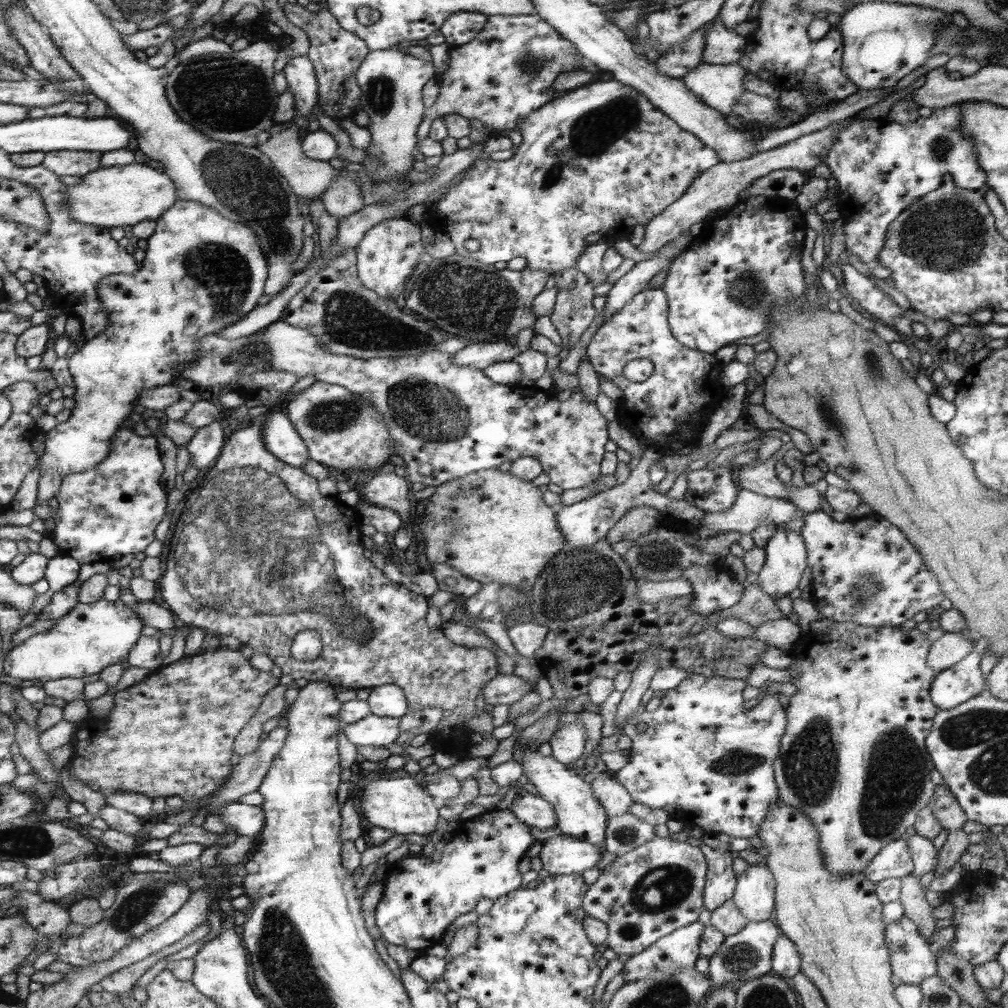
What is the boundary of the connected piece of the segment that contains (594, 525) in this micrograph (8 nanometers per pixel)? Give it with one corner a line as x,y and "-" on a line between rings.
646,448
641,454
642,458
639,464
630,470
628,479
622,484
617,484
609,489
604,489
591,497
585,498
576,504
563,506
558,508
557,520
559,527
565,536
565,540
573,548
581,548
582,546
592,546
599,540
602,540
608,534
608,530
614,527
628,511
633,510
637,506
651,506
658,510
668,510
676,506
676,500
666,497
664,493
656,492
652,489
650,470
653,462
662,458
660,453
655,449

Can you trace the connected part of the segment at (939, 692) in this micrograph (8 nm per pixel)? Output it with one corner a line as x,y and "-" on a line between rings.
982,648
937,674
931,684
931,700
939,710
950,711
984,691
985,676
981,672
980,661

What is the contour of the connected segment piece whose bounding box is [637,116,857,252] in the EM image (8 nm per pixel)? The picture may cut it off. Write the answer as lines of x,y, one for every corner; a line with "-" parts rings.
854,116
829,124
826,128
822,128
822,130
801,136
795,142
788,142
788,144
782,145
780,148
762,152
762,154
755,154
747,160
740,160
729,164
716,164
715,167
698,176
695,183
684,192
683,197
680,197
671,207
666,208
662,214
652,218
652,221
646,224
644,241
637,248
642,250
642,252
660,250
666,244
673,241
674,238
678,238
682,233
688,233
693,224
706,222
718,209
730,210
734,208
738,204
738,194
749,187
756,178
766,176
776,170
795,169
803,173
813,172
817,164
824,162
824,159
826,159
826,153
828,153
828,148
834,143
835,136
847,124
850,124
851,120
856,118
857,116

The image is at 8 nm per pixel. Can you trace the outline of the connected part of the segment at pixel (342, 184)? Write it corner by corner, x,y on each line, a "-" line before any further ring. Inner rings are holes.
338,176
332,182
332,186
326,190
321,200
324,208
338,217
338,220
352,216
354,212
366,206
360,188
350,178
344,176

